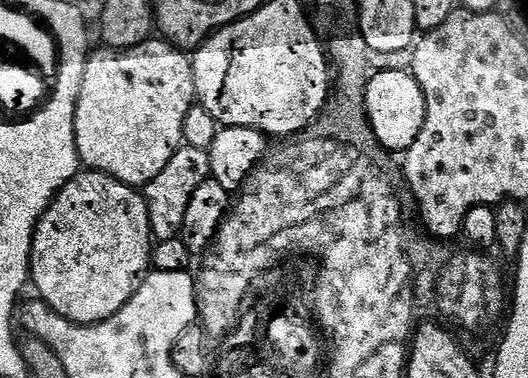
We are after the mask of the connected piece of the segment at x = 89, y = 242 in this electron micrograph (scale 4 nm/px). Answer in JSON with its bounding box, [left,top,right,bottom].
[30,170,154,324]

